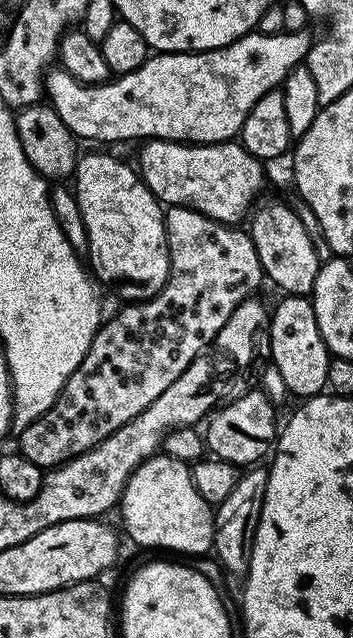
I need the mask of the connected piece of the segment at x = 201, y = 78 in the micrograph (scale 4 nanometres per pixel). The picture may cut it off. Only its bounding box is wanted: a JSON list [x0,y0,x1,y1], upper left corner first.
[44,30,314,146]

